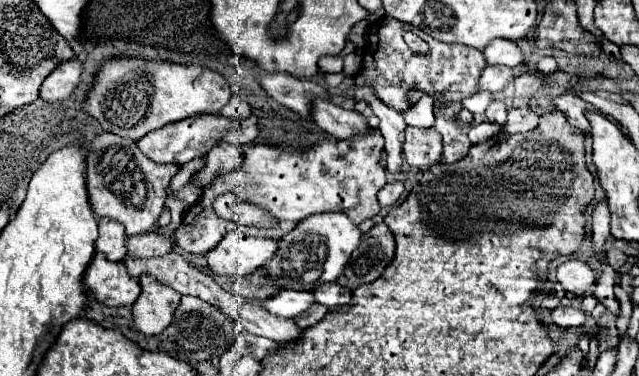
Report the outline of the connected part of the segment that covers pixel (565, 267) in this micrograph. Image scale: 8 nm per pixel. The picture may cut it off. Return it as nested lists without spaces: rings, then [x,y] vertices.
[[[569,260],[569,262],[563,262],[557,268],[557,280],[561,282],[561,286],[567,292],[583,296],[597,278],[595,278],[593,270],[585,262],[581,262],[581,260]]]

